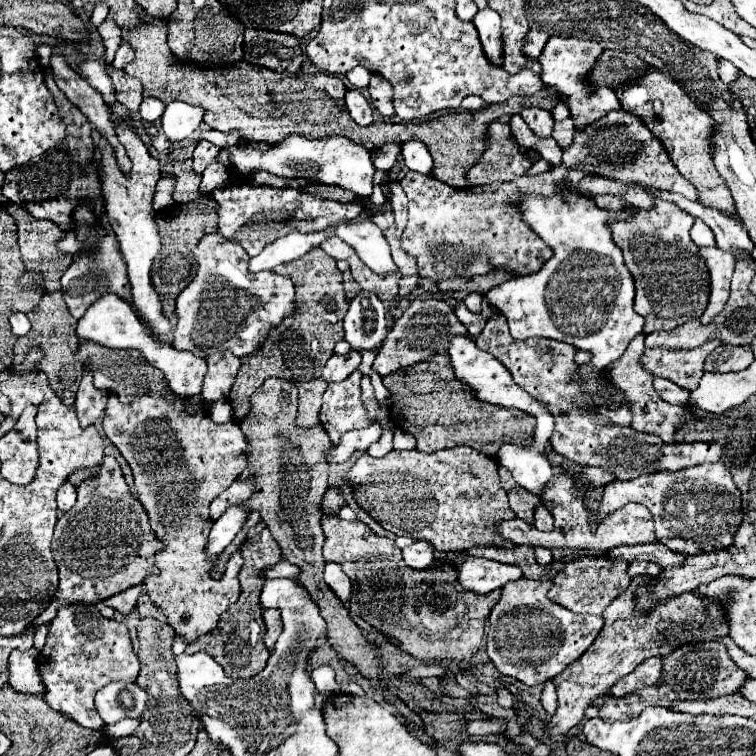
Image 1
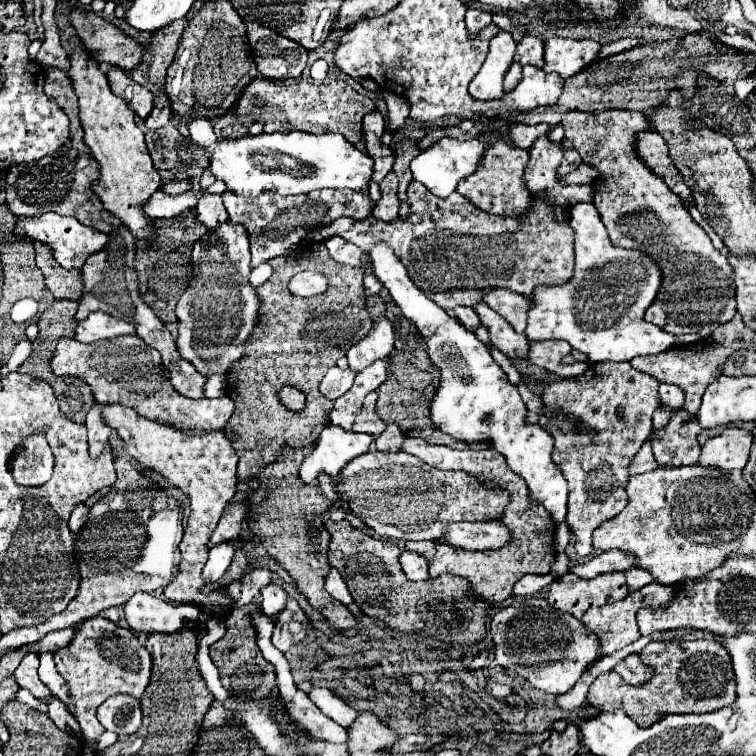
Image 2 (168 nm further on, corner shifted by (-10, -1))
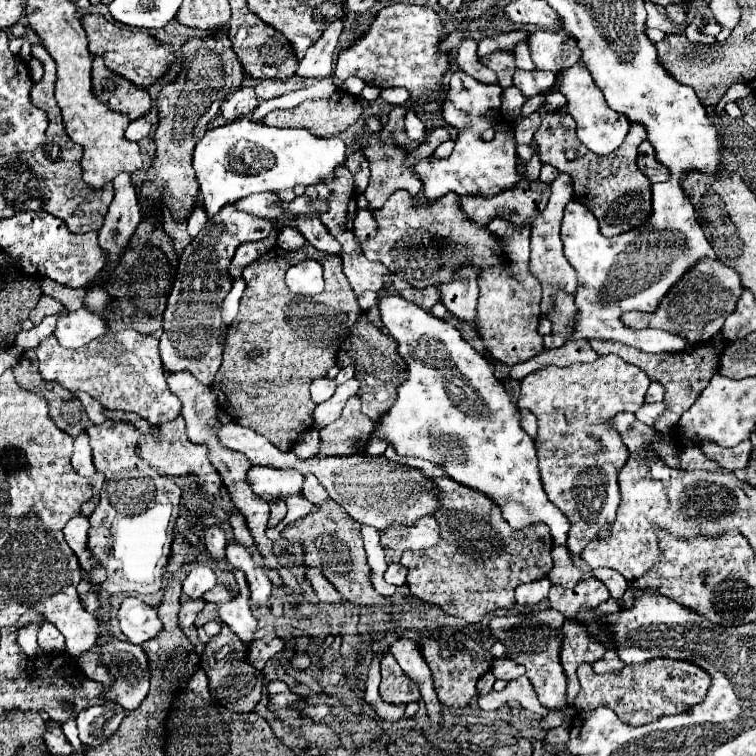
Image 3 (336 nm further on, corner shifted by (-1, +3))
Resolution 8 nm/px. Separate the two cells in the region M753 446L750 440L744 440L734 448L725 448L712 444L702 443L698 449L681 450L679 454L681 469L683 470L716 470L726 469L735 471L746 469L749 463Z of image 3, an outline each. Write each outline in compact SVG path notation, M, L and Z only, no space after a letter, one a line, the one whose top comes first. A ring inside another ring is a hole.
M744 440L734 448L725 448L718 446L718 444L707 442L702 443L698 449L702 451L705 456L708 456L710 460L718 462L718 464L722 466L722 469L735 471L747 468L753 446L750 440Z
M699 449L681 450L679 458L681 469L683 470L708 470L708 472L722 470L722 466L718 462L710 460Z

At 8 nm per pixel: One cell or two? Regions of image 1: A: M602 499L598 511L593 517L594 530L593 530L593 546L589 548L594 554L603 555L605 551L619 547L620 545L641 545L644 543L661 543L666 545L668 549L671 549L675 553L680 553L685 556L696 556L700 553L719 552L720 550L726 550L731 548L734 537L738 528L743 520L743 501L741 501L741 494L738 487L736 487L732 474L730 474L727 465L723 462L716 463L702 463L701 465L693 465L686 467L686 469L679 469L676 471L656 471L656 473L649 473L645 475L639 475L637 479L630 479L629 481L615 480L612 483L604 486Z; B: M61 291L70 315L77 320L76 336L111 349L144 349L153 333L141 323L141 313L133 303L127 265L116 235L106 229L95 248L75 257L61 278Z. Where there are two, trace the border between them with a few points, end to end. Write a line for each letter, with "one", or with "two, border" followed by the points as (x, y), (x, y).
A: two, border (594, 525), (623, 504), (631, 501), (641, 503), (652, 517), (653, 533), (657, 541)
B: two, border (140, 318), (125, 300), (116, 294), (105, 293), (77, 320)

